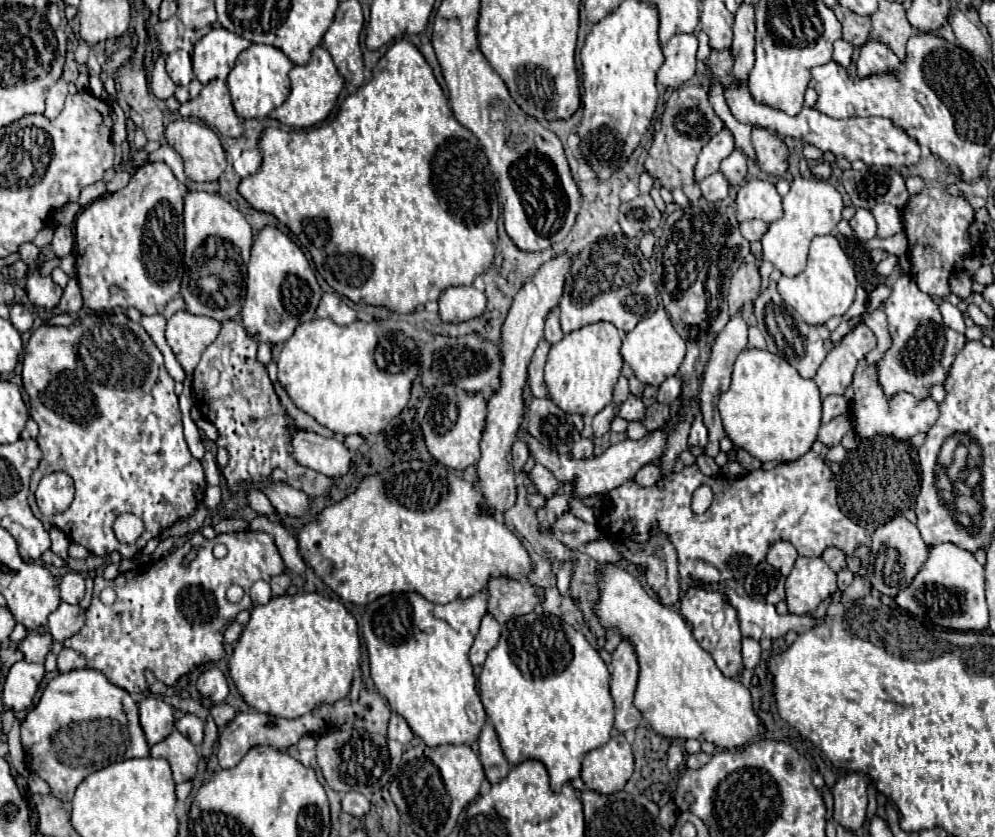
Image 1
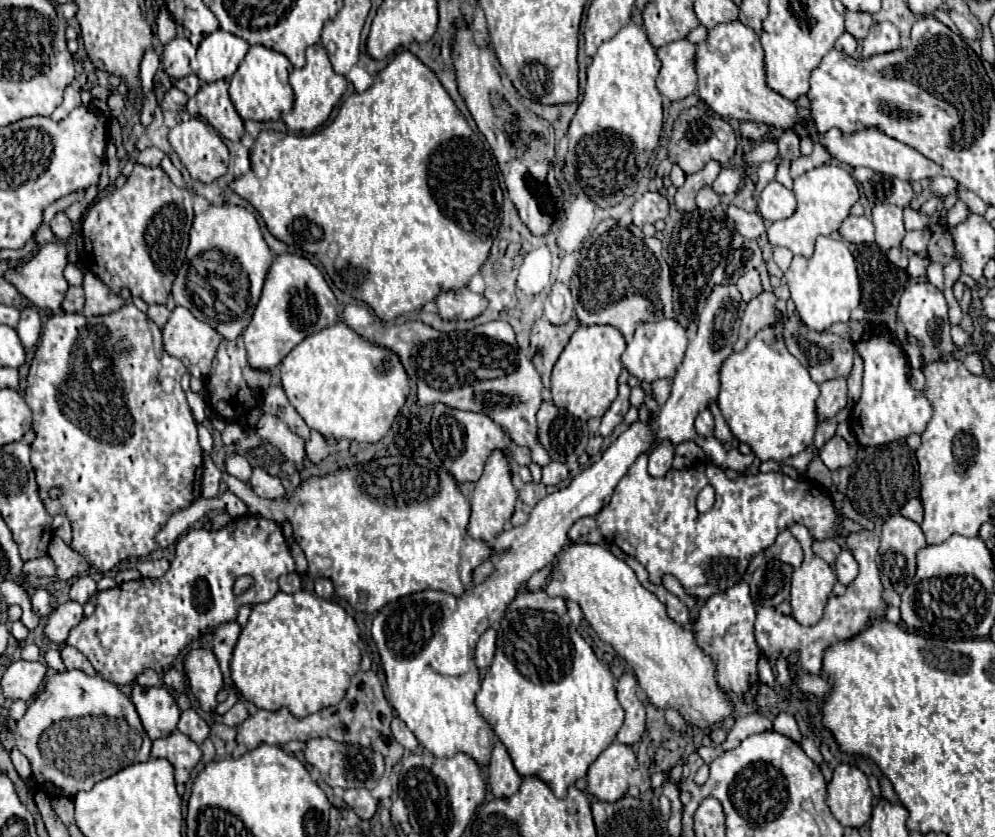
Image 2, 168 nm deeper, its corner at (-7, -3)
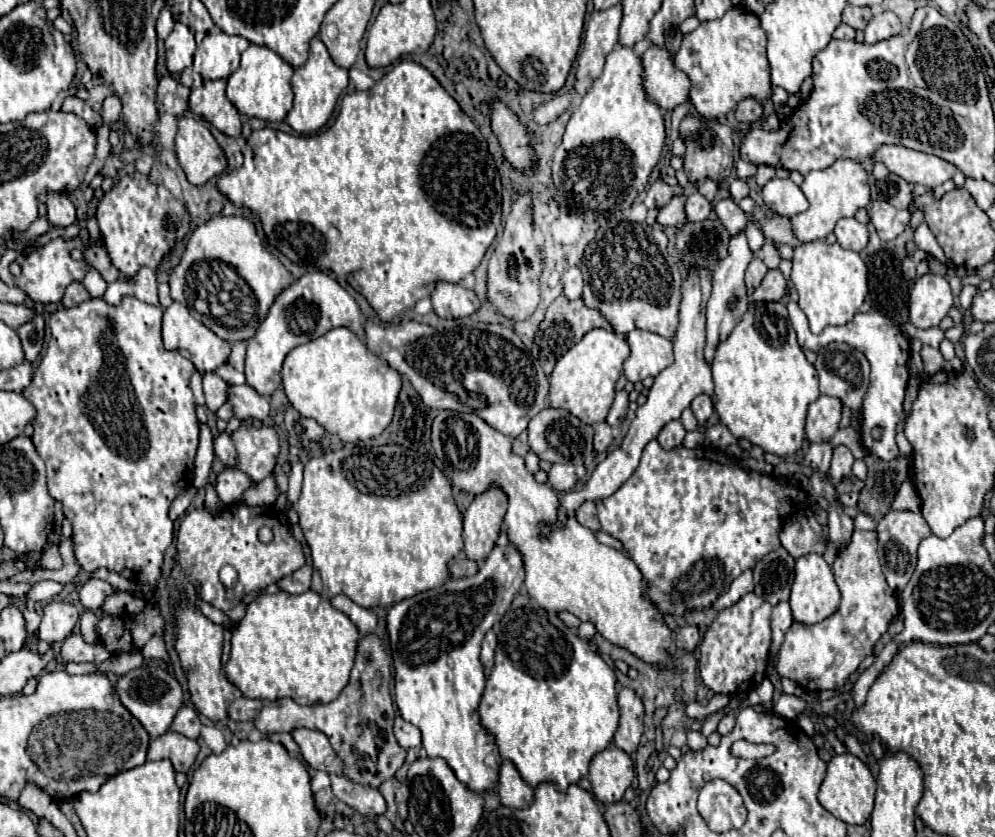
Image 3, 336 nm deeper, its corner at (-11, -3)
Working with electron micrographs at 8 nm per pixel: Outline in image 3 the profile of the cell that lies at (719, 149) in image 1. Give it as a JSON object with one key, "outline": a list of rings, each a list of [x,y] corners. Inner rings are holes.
{"outline":[[[672,196],[672,200],[658,212],[656,222],[660,226],[676,226],[680,228],[684,224],[684,200],[686,196]]]}

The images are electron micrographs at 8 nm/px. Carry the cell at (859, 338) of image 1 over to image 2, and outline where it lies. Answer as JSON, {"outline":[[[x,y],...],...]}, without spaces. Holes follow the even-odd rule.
{"outline":[[[832,378],[820,384],[820,396],[816,402],[816,412],[820,420],[832,418],[838,410],[842,410],[848,402],[848,388],[846,378]]]}

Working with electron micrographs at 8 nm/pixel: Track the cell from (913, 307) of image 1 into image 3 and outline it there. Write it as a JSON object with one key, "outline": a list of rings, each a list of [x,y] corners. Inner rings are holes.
{"outline":[[[924,274],[910,294],[910,322],[916,328],[938,326],[952,308],[952,290],[944,276]]]}

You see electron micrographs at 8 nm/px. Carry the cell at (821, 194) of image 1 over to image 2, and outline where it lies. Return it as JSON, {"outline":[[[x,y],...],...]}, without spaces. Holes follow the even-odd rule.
{"outline":[[[822,164],[800,178],[794,180],[794,196],[798,200],[796,212],[788,220],[778,220],[768,228],[768,240],[772,246],[788,248],[794,256],[810,258],[814,250],[814,242],[818,236],[830,236],[836,232],[854,202],[858,202],[858,186],[850,172],[842,170],[836,164]]]}

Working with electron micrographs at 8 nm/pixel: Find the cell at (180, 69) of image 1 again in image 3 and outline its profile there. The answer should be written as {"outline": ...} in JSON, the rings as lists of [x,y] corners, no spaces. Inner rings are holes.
{"outline":[[[182,22],[174,24],[174,30],[166,38],[166,66],[172,74],[180,74],[184,68],[192,66],[192,54],[196,50],[194,34]]]}

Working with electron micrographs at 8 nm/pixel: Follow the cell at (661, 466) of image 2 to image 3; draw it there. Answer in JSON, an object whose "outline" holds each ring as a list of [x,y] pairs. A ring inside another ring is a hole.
{"outline":[[[672,420],[672,422],[668,422],[668,424],[660,430],[658,442],[660,442],[660,446],[664,446],[666,450],[670,450],[670,448],[682,444],[684,434],[686,434],[686,430],[684,430],[682,422],[680,422],[680,420]]]}

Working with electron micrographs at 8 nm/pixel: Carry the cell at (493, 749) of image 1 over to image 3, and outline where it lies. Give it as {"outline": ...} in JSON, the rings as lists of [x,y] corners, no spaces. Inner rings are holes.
{"outline":[[[504,760],[500,766],[500,780],[498,780],[498,794],[504,806],[510,808],[524,808],[524,806],[532,806],[532,798],[534,798],[534,788],[528,786],[518,770],[514,768],[514,764],[510,760]]]}

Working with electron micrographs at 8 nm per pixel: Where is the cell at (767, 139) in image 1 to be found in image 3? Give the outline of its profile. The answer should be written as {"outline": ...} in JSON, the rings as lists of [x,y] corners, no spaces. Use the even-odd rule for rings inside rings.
{"outline":[[[744,98],[736,106],[736,120],[754,124],[762,118],[762,104],[756,98]]]}

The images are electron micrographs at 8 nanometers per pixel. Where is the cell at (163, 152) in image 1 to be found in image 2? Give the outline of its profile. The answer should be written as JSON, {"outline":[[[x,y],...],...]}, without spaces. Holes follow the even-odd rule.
{"outline":[[[146,148],[146,150],[142,150],[140,154],[138,154],[138,162],[140,164],[144,164],[144,166],[160,166],[160,162],[164,160],[164,152],[162,150],[158,150],[158,148]]]}

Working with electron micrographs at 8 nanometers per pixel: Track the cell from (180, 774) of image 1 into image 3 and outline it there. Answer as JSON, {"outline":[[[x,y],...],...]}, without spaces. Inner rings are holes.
{"outline":[[[170,730],[168,734],[150,740],[148,746],[148,760],[168,758],[176,772],[188,772],[196,756],[198,756],[198,742]]]}

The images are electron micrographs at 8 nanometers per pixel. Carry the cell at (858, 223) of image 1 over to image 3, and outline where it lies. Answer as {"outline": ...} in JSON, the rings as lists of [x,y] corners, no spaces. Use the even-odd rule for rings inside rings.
{"outline":[[[842,218],[836,228],[834,234],[838,238],[838,244],[846,250],[856,250],[860,252],[866,242],[868,242],[868,228],[860,222],[856,222],[854,218]]]}

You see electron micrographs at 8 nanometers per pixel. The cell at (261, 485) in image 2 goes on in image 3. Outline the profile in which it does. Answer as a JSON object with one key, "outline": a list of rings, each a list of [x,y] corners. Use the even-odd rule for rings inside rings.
{"outline":[[[224,468],[218,476],[216,476],[216,482],[214,482],[214,488],[216,488],[216,494],[218,498],[224,502],[224,504],[232,504],[232,502],[238,502],[240,496],[244,494],[244,490],[252,488],[252,480],[240,472],[240,470],[232,470],[232,468]]]}

